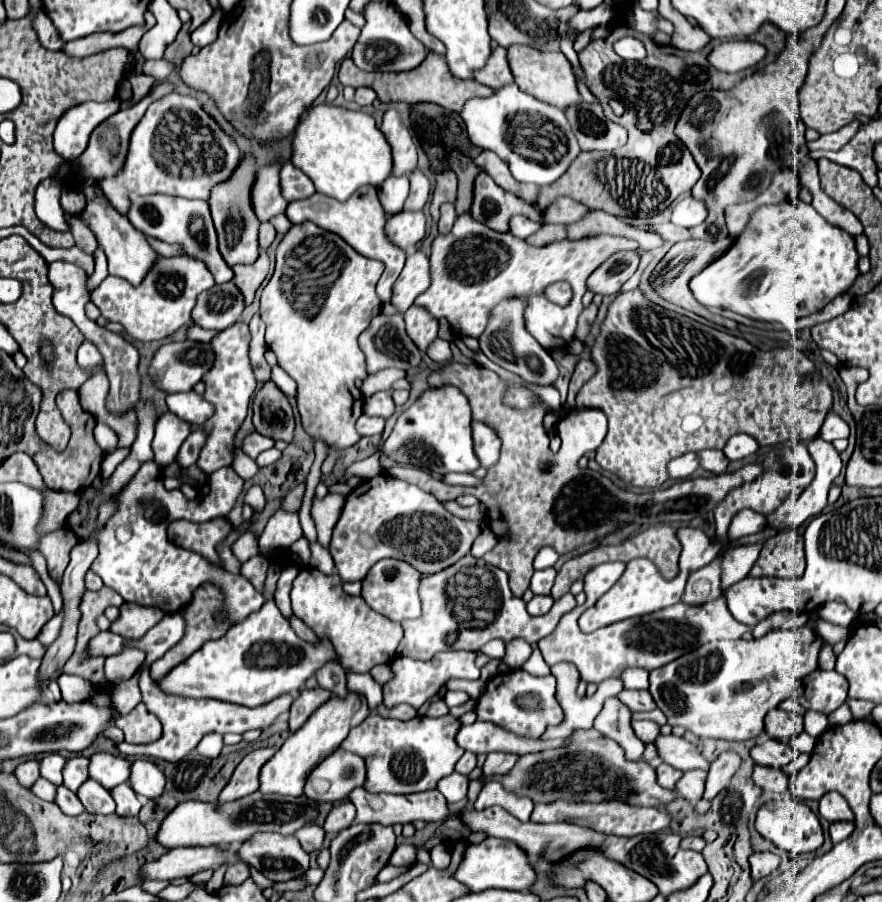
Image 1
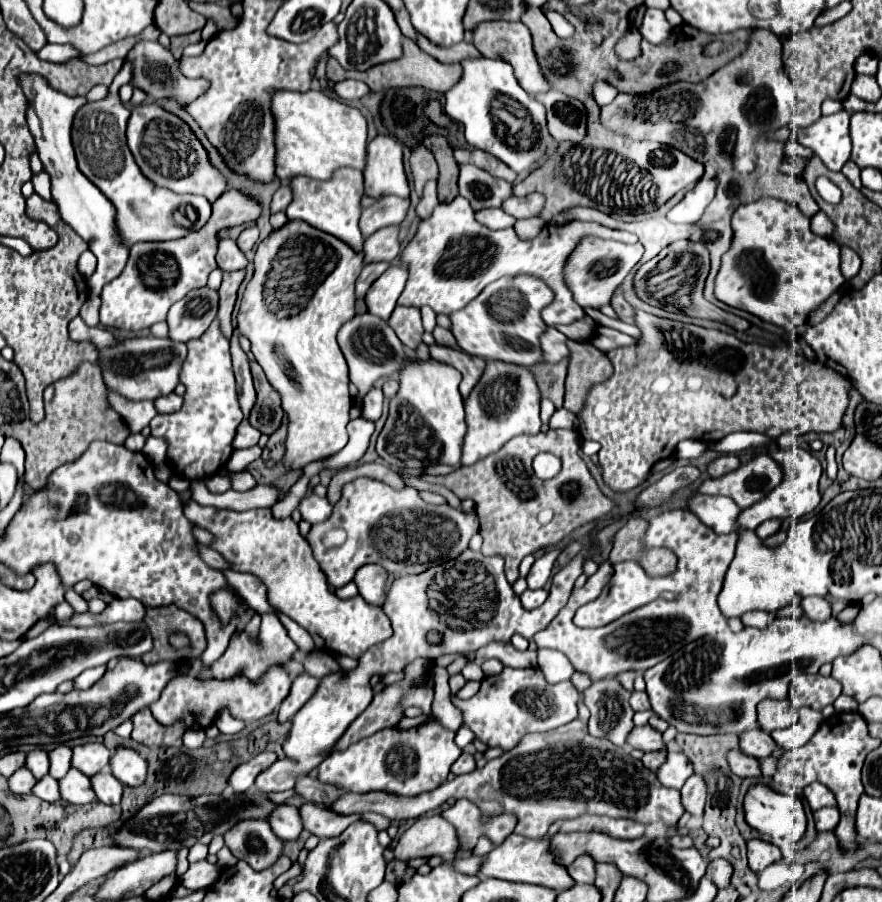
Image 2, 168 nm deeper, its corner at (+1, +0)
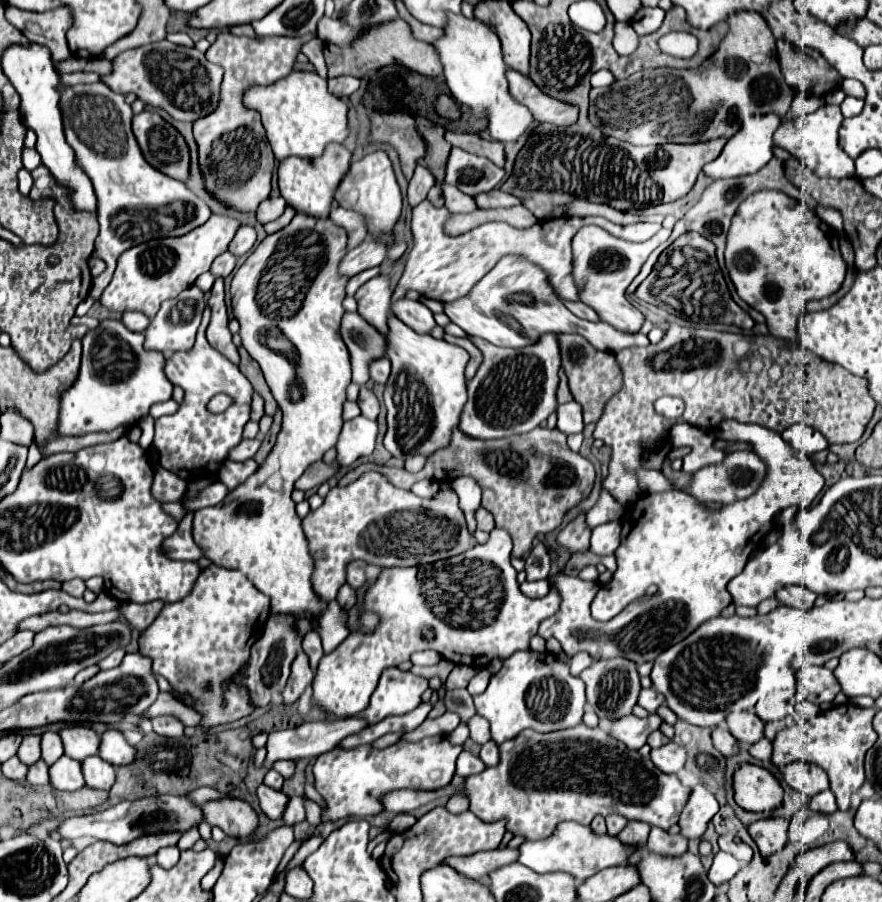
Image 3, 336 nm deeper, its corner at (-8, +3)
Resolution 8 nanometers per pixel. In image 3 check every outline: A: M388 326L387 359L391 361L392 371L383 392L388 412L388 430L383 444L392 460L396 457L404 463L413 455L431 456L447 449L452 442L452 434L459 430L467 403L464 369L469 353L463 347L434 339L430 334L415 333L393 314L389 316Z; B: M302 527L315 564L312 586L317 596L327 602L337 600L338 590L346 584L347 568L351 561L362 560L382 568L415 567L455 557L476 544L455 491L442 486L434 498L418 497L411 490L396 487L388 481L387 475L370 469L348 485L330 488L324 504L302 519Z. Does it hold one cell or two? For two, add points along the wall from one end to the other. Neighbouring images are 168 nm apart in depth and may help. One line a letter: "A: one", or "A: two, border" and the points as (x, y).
A: one
B: one

